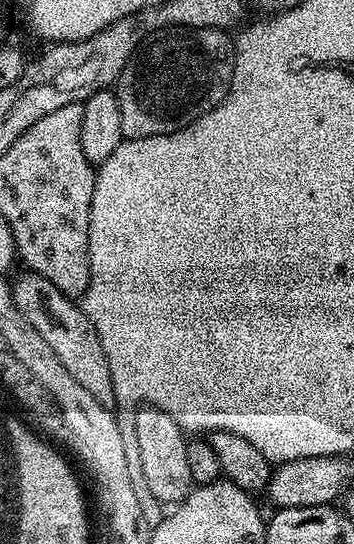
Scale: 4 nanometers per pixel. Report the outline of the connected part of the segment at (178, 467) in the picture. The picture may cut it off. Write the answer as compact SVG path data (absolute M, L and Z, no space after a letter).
M142 405L141 408L139 408L137 410L137 412L135 412L135 413L138 413L138 414L136 414L134 417L135 433L134 433L134 441L133 441L133 437L132 437L132 445L133 445L133 448L134 448L134 445L136 448L138 448L138 457L137 457L137 453L136 453L136 469L137 469L137 472L140 474L141 484L144 486L144 489L145 489L144 484L146 484L147 491L150 492L151 495L154 496L156 500L163 501L163 503L166 504L166 507L173 507L173 506L177 505L178 502L185 499L185 497L187 497L189 495L191 488L192 488L192 482L190 479L190 472L188 471L188 451L186 450L186 446L188 444L187 434L176 423L176 419L172 419L172 415L168 415L164 411L160 411L154 405Z

